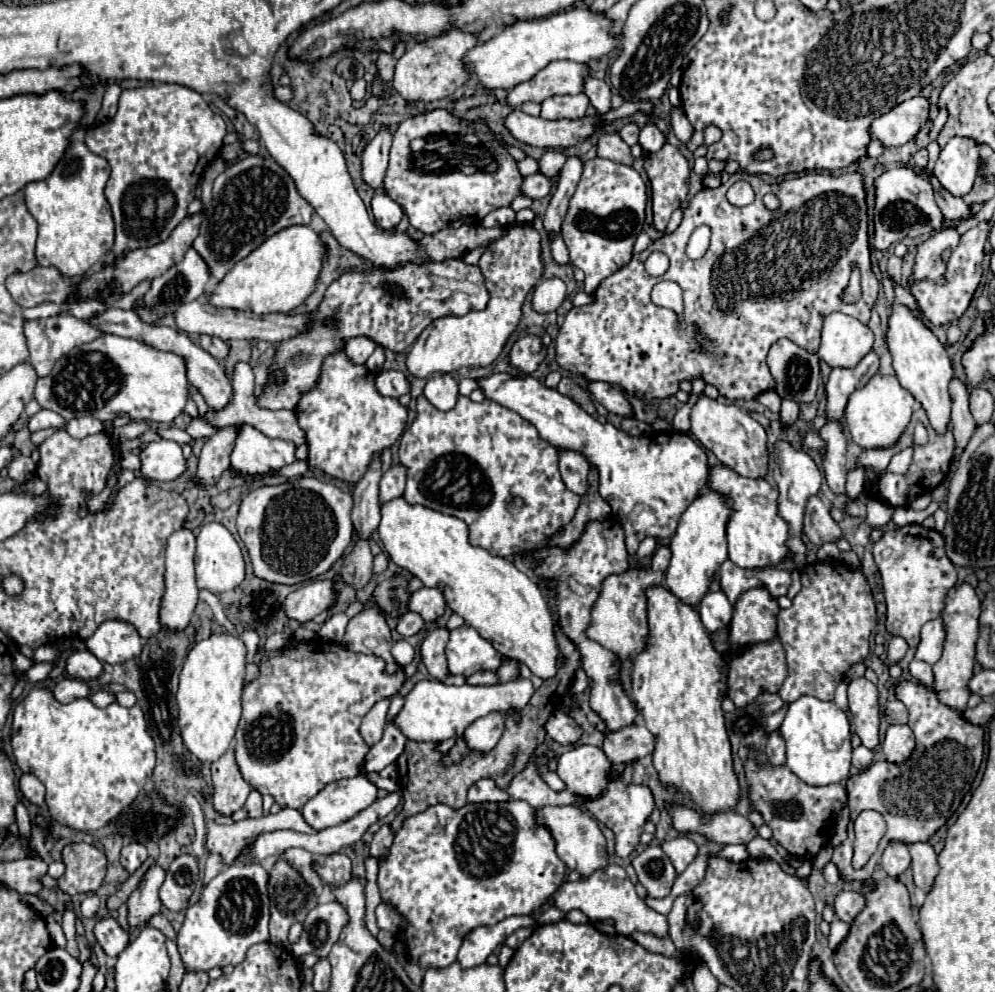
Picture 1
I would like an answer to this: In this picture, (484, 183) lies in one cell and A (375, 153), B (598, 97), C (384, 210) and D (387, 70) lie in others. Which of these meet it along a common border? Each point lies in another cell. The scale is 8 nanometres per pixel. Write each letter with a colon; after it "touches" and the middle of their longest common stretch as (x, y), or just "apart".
A: touches (387, 162)
B: apart
C: touches (394, 200)
D: apart

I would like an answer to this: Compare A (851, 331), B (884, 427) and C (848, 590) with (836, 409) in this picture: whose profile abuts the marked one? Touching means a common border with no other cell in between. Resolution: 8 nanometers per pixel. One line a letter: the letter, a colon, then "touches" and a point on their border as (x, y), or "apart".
A: touches (856, 363)
B: touches (855, 390)
C: apart

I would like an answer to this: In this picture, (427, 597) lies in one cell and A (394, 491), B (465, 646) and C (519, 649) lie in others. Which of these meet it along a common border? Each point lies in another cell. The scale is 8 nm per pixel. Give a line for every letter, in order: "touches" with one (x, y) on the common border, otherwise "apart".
A: apart
B: apart
C: touches (440, 590)

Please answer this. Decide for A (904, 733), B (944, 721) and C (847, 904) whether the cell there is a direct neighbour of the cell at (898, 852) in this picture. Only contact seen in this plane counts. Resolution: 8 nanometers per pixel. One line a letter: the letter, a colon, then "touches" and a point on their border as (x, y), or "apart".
A: apart
B: touches (887, 844)
C: apart

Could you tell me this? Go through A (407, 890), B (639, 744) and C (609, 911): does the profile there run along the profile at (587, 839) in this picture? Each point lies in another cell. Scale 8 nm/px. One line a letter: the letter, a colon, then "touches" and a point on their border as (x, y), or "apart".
A: touches (552, 836)
B: apart
C: touches (593, 872)

